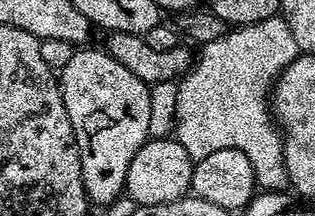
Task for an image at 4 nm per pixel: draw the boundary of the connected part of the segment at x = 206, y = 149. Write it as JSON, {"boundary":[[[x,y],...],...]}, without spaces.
{"boundary":[[[274,17],[246,27],[234,26],[223,37],[204,44],[200,51],[201,56],[196,56],[189,71],[177,83],[173,126],[177,143],[187,149],[194,161],[208,157],[219,149],[239,149],[239,153],[251,161],[251,169],[255,169],[255,181],[262,192],[288,192],[290,185],[285,168],[285,140],[271,114],[271,92],[282,69],[298,57],[295,33],[291,33],[284,17]]]}

